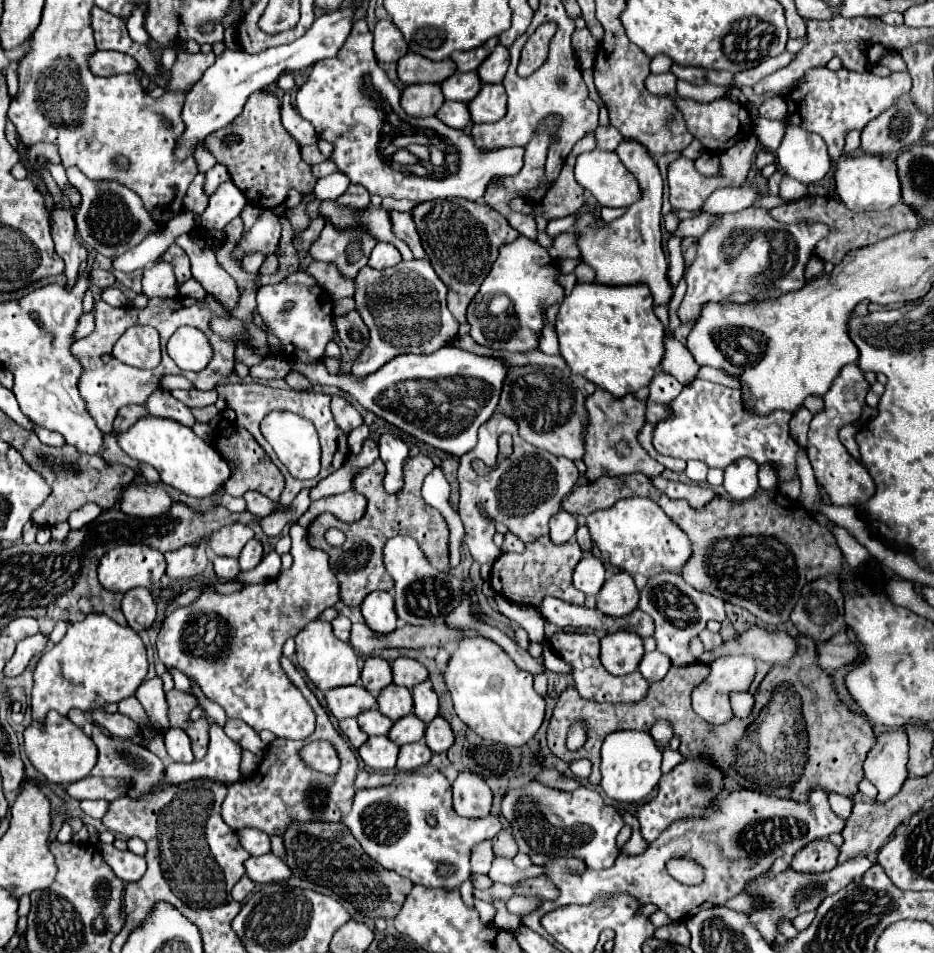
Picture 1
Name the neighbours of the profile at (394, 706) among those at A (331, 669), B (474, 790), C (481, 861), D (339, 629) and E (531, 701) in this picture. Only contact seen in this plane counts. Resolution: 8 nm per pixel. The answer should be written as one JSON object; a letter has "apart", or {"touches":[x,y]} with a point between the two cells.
{"A":"apart","B":"apart","C":"apart","D":"apart","E":"apart"}

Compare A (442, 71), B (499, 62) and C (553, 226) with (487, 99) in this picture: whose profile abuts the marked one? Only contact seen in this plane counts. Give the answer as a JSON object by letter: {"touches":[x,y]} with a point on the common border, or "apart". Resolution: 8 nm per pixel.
{"A":"apart","B":{"touches":[492,83]},"C":"apart"}

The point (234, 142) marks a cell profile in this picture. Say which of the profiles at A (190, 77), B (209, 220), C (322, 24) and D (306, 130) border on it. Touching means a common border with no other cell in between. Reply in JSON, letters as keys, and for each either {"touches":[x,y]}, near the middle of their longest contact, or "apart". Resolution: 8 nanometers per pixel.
{"A":"apart","B":{"touches":[240,190]},"C":{"touches":[237,116]},"D":{"touches":[290,135]}}

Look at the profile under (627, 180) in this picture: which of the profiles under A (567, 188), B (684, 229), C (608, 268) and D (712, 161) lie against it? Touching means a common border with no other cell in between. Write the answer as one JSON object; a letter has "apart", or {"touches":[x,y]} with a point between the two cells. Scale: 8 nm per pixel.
{"A":{"touches":[574,165]},"B":"apart","C":{"touches":[632,174]},"D":"apart"}

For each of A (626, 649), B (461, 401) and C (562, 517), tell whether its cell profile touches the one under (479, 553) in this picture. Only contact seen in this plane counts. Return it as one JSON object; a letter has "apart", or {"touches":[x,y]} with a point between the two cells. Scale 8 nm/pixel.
{"A":"apart","B":{"touches":[477,434]},"C":{"touches":[550,519]}}

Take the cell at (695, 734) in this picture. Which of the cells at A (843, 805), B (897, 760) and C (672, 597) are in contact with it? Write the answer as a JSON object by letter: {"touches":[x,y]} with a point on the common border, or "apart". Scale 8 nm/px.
{"A":{"touches":[839,793]},"B":{"touches":[867,754]},"C":{"touches":[684,664]}}

